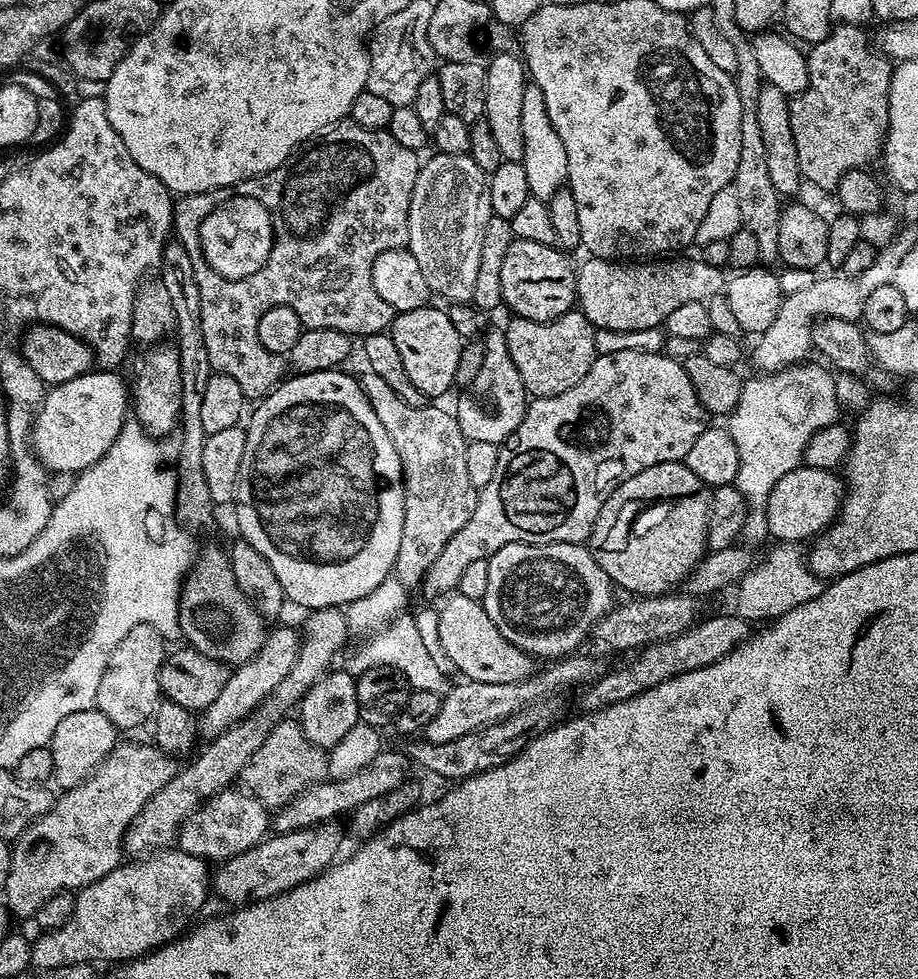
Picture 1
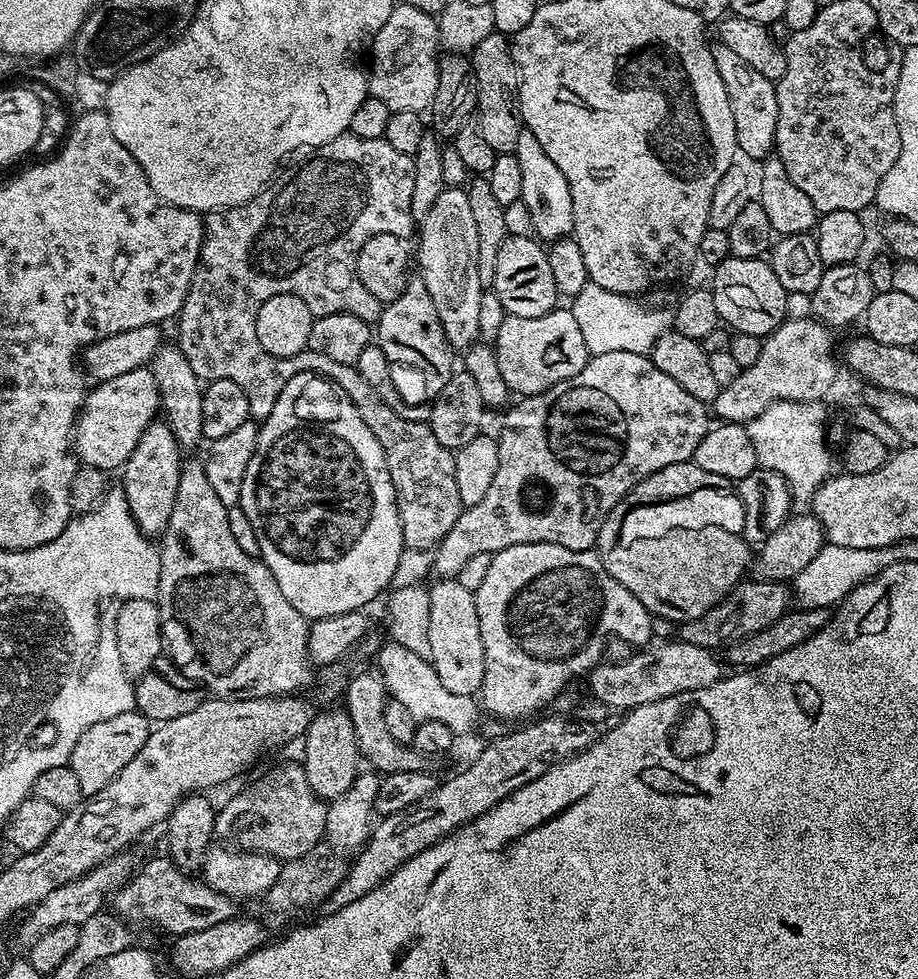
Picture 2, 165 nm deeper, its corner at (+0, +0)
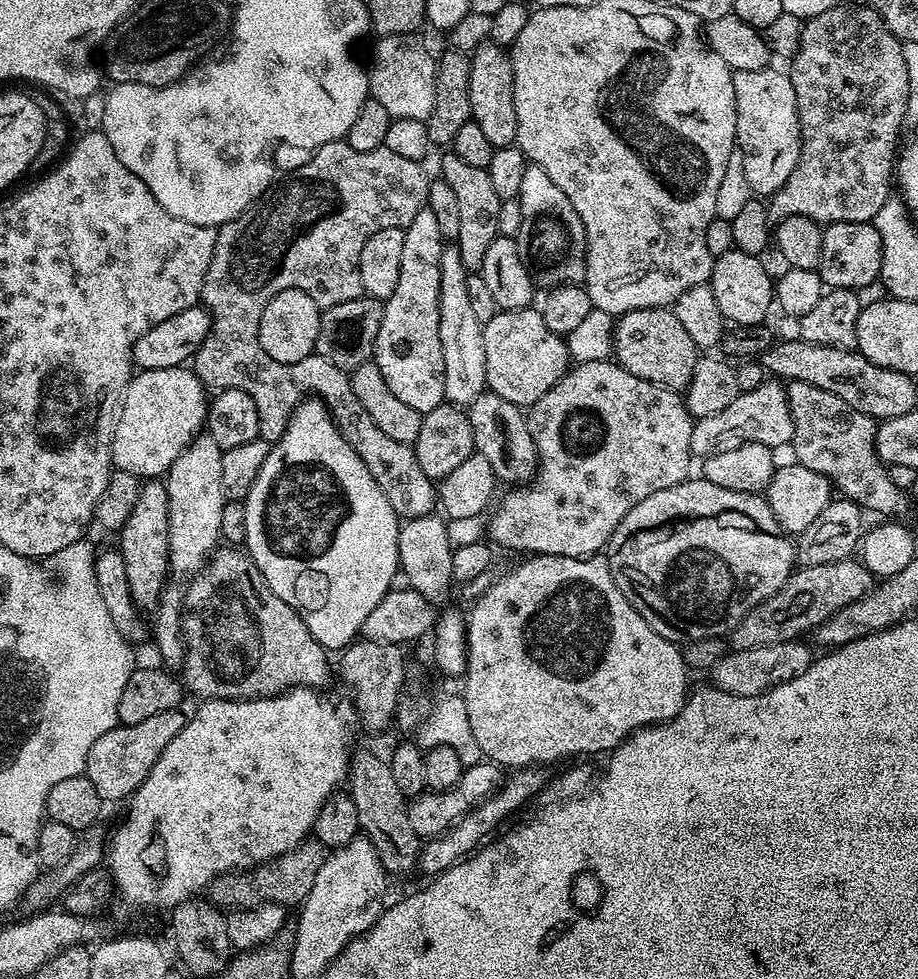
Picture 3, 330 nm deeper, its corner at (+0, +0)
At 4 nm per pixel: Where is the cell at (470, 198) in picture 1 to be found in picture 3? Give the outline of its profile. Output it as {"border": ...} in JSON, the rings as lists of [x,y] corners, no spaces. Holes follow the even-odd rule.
{"border":[[[455,246],[442,250],[440,263],[440,337],[444,359],[444,398],[447,403],[467,406],[486,390],[486,346],[484,329],[474,315],[466,282],[470,273],[463,266],[460,251]]]}

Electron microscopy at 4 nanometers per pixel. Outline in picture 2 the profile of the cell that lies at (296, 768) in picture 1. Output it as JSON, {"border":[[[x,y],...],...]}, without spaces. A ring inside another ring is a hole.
{"border":[[[299,763],[284,764],[281,768],[273,770],[269,776],[264,776],[257,782],[253,788],[248,788],[245,792],[237,794],[233,800],[228,800],[216,813],[216,831],[215,835],[220,836],[221,841],[235,846],[242,852],[254,852],[261,856],[274,856],[281,862],[297,860],[307,854],[307,852],[317,851],[319,840],[325,839],[326,814],[328,813],[328,804],[319,796],[316,796],[314,790],[310,788],[307,782],[304,769]]]}

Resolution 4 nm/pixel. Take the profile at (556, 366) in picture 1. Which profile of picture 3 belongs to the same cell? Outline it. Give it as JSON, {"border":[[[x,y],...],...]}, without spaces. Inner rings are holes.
{"border":[[[535,307],[515,308],[509,312],[498,310],[490,322],[482,325],[486,346],[486,388],[514,402],[520,408],[531,409],[533,404],[564,377],[570,367],[565,337],[554,334],[546,326],[543,311]]]}

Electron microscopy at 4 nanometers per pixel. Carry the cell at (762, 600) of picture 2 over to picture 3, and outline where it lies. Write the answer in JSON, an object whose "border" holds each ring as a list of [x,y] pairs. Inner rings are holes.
{"border":[[[848,557],[826,565],[797,567],[792,577],[770,598],[754,606],[730,633],[733,649],[766,646],[774,642],[790,642],[807,637],[830,614],[856,601],[874,586],[874,575],[859,559]]]}

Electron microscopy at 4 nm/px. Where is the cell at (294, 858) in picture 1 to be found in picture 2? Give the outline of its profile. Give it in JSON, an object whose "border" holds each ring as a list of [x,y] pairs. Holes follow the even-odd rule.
{"border":[[[167,855],[152,856],[141,863],[130,879],[111,897],[110,908],[115,915],[129,925],[145,924],[165,932],[168,938],[194,934],[226,922],[237,915],[237,905],[226,894],[218,894],[203,879],[189,874]]]}

